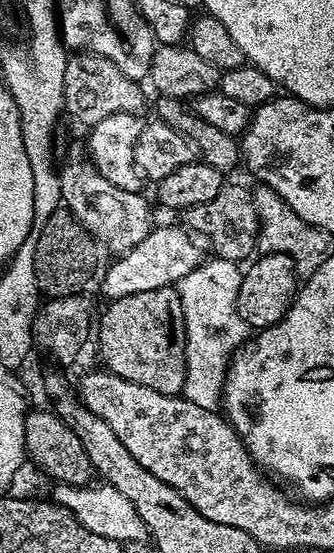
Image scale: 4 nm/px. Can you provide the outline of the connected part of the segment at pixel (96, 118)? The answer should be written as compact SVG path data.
M78 51L66 62L64 111L84 126L98 124L103 122L103 118L111 118L111 114L120 112L141 114L145 108L145 92L141 87L138 81L123 74L115 62L94 52Z

